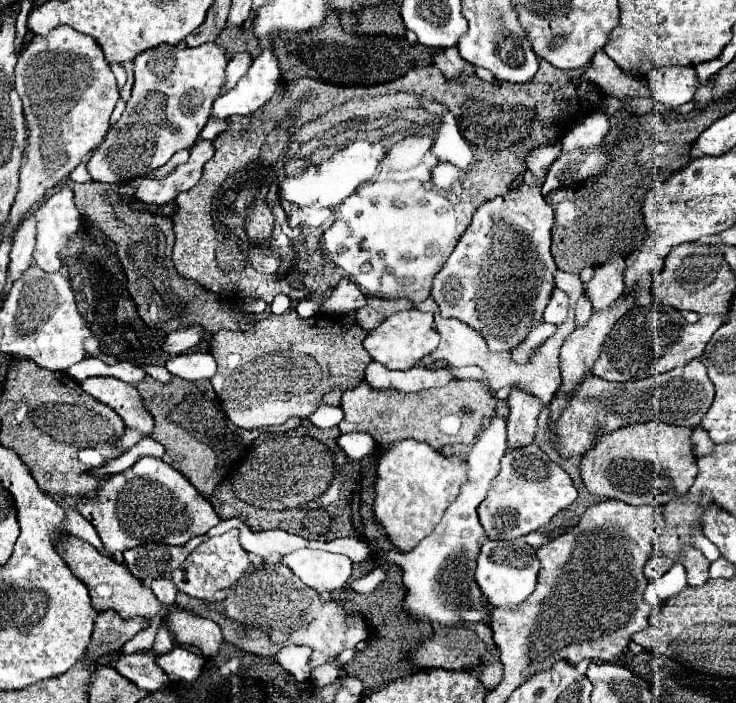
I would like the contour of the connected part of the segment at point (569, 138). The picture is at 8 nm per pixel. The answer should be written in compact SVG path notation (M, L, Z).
M593 112L579 120L563 138L563 152L571 152L573 148L591 148L601 144L601 140L609 132L609 118L603 112Z

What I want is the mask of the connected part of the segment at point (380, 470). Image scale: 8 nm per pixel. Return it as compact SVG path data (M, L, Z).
M399 440L393 448L383 448L377 462L375 518L399 550L411 550L437 526L465 480L467 466L461 458L445 456L423 442Z

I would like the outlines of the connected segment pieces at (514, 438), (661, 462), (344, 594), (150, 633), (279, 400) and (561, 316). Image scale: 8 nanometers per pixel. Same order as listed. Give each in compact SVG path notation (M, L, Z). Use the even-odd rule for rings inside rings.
M513 390L507 402L509 402L509 422L507 422L509 450L533 444L537 416L541 410L539 400L527 392Z
M649 420L603 434L581 458L581 476L593 496L615 498L627 504L667 504L683 498L697 476L695 456L689 442L691 430Z
M303 548L303 550L297 550L297 552L291 552L287 556L279 556L279 554L272 554L269 558L263 558L266 560L266 564L285 564L289 566L299 578L303 584L311 586L313 590L317 590L321 594L323 600L341 600L344 603L345 610L353 616L353 612L357 610L349 610L347 608L347 602L353 594L361 594L361 592L355 592L351 588L351 582L353 580L359 580L363 576L367 576L369 572L363 574L363 566L351 568L351 560L343 554L331 554L331 552L323 552L323 550L309 550L309 548Z
M159 612L159 616L155 616L150 620L149 626L137 633L131 640L123 646L121 654L133 654L142 650L150 650L156 638L159 626L162 624L164 612Z
M289 308L285 314L269 314L263 320L257 320L251 330L223 330L211 336L209 350L217 360L217 374L211 378L211 386L219 398L223 412L229 420L245 430L251 428L269 428L287 422L293 416L307 418L323 404L339 406L341 394L345 390L357 388L365 378L365 368L371 364L371 356L363 348L363 340L369 332L359 324L349 328L341 326L337 316L313 316L301 320L295 308Z
M555 288L551 294L551 300L545 308L543 320L551 322L551 324L561 324L567 318L567 304L569 304L569 296L563 290Z

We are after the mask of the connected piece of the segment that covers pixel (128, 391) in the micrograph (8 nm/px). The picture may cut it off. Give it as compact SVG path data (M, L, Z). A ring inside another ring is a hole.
M97 376L83 380L81 388L99 402L111 406L127 422L129 428L137 430L133 432L127 428L125 436L117 442L117 446L121 442L139 442L143 436L149 436L153 432L153 416L147 408L143 408L143 400L133 386L111 376Z

